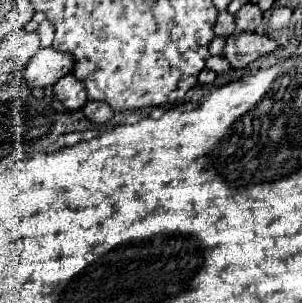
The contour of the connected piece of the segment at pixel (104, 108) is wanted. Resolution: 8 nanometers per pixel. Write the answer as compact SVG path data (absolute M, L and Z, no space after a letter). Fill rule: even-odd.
M89 101L83 107L83 113L93 123L105 123L105 121L109 121L113 117L113 109L109 109L109 105L105 105L103 101Z

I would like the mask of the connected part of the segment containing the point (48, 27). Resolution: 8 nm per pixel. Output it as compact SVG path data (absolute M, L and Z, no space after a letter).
M43 21L43 23L39 25L41 47L51 47L51 43L53 43L53 35L55 35L55 27L53 27L53 23L49 23L49 21Z

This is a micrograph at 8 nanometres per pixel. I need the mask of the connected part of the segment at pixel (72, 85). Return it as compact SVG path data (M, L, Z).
M73 75L61 77L53 87L53 97L57 97L69 111L77 111L87 103L87 93L81 81L77 81Z

